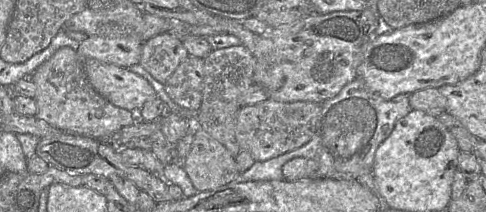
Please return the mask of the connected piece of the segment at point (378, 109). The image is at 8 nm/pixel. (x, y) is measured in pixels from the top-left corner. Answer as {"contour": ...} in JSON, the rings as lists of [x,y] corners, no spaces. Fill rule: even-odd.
{"contour":[[[356,78],[334,98],[322,103],[322,112],[317,129],[306,144],[278,157],[255,161],[237,181],[283,180],[283,165],[295,158],[315,160],[319,166],[342,173],[367,173],[372,170],[375,153],[379,145],[391,134],[397,121],[412,109],[408,94],[400,94],[385,100],[368,89],[364,80]]]}

